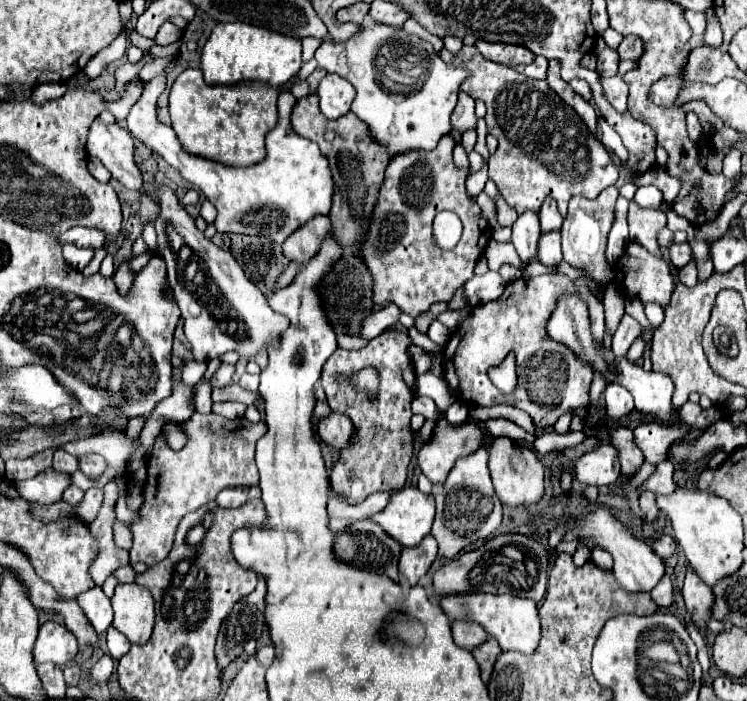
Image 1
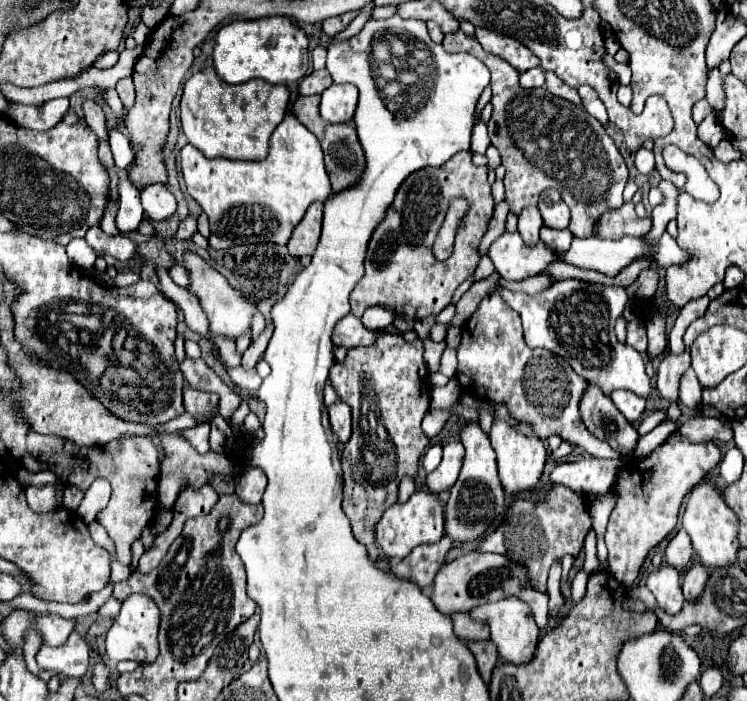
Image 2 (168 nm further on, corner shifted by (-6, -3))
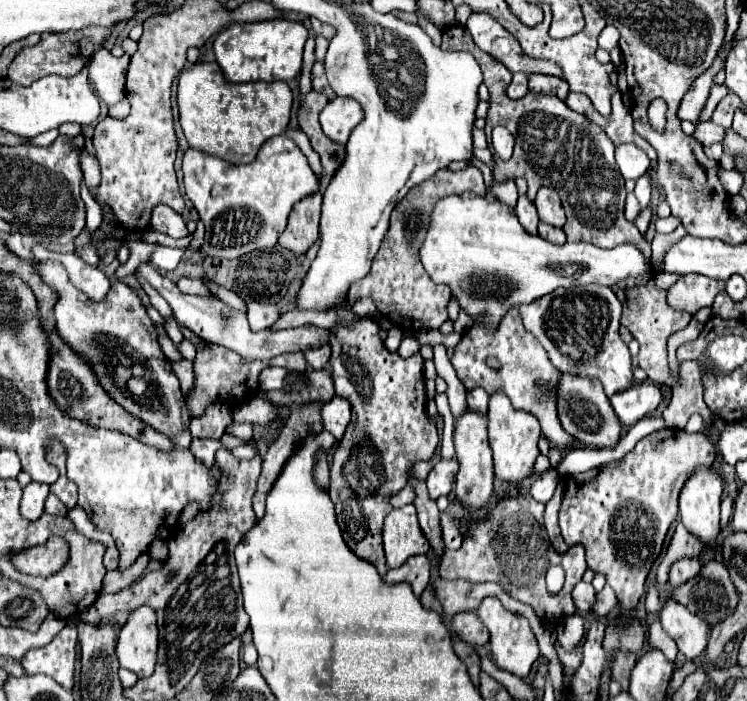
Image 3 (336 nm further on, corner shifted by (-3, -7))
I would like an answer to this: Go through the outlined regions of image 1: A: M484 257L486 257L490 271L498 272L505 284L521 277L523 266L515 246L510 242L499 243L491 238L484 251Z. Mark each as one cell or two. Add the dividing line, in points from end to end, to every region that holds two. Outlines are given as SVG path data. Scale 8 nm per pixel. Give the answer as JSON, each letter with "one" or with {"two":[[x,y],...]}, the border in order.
{"A":{"two":[[520,271],[513,264],[506,263],[498,272]]}}

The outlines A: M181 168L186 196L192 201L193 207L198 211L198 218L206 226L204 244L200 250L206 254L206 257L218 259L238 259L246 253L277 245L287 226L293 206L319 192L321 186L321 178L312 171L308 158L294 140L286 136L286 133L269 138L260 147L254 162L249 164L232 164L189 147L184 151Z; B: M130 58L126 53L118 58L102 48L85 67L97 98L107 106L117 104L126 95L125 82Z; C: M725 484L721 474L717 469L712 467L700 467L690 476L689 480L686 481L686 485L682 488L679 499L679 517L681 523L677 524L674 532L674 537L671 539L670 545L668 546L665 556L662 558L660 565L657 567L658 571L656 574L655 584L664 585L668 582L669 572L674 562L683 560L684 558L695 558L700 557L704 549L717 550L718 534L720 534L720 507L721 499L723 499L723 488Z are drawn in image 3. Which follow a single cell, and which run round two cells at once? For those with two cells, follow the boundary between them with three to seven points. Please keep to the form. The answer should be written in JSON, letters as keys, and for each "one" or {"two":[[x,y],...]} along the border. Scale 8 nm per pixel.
{"A":"one","B":"one","C":{"two":[[681,522],[694,536],[704,548]]}}

